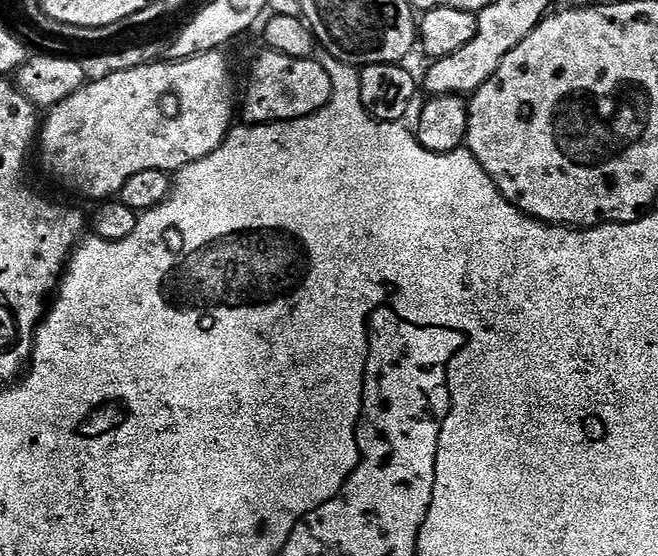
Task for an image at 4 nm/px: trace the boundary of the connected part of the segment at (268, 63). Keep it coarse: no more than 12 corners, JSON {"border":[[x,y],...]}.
{"border":[[264,50],[248,72],[245,125],[313,116],[334,76],[316,58]]}

